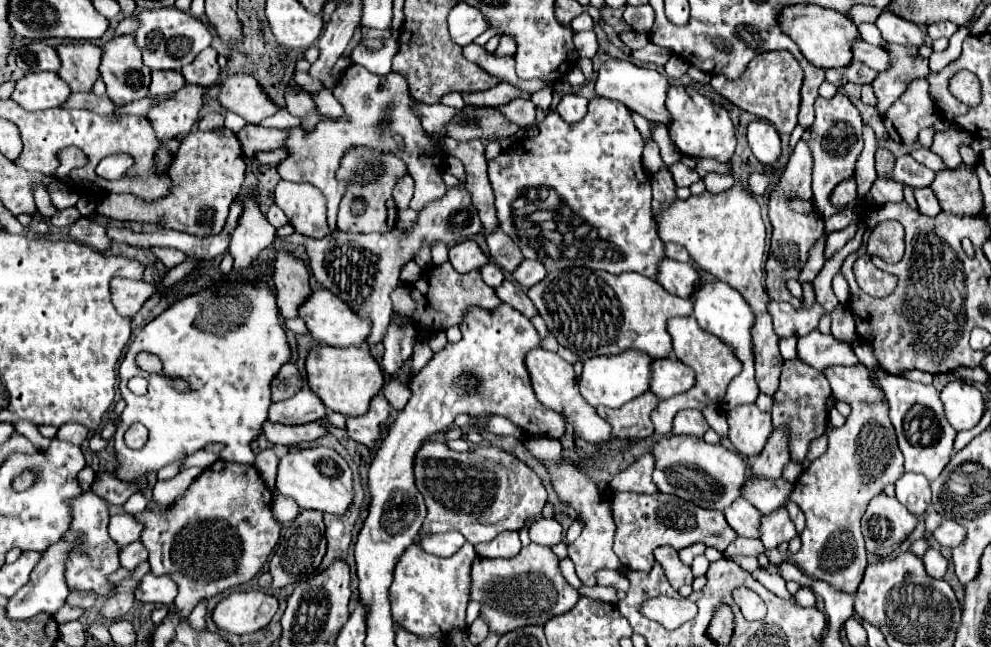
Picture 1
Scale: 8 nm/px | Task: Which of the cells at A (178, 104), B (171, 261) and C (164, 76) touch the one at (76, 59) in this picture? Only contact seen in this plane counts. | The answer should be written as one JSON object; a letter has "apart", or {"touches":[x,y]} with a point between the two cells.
{"A":"apart","B":"apart","C":"apart"}

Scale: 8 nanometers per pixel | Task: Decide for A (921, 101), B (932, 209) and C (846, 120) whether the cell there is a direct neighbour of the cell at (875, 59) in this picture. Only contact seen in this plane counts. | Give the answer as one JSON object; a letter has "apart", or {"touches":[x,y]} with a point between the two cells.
{"A":"apart","B":"apart","C":"apart"}

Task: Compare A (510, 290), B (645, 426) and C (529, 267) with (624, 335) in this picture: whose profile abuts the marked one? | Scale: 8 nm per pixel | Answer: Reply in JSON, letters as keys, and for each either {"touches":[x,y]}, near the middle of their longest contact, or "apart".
{"A":{"touches":[532,302]},"B":"apart","C":{"touches":[538,282]}}

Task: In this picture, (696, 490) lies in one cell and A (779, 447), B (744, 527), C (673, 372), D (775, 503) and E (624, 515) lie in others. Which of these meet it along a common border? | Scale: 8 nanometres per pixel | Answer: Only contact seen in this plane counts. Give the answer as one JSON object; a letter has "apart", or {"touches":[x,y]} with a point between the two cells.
{"A":{"touches":[748,468]},"B":{"touches":[731,503]},"C":"apart","D":{"touches":[743,485]},"E":{"touches":[690,501]}}

